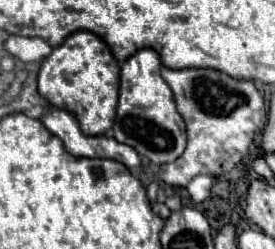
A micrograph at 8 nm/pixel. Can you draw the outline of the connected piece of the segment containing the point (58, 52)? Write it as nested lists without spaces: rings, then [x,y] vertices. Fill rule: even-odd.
[[[77,31],[65,39],[63,45],[55,47],[53,53],[43,61],[39,69],[39,95],[49,101],[53,107],[61,107],[75,115],[85,135],[101,135],[111,129],[117,109],[117,95],[119,95],[119,63],[115,61],[109,45],[89,31]]]

